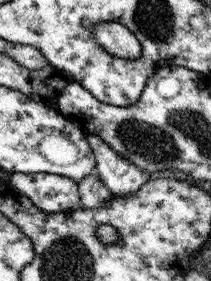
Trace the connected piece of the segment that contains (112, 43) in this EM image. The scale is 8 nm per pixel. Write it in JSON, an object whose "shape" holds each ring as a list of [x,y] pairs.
{"shape":[[[114,21],[94,23],[92,36],[110,56],[126,60],[137,60],[142,56],[143,45],[126,25]]]}

